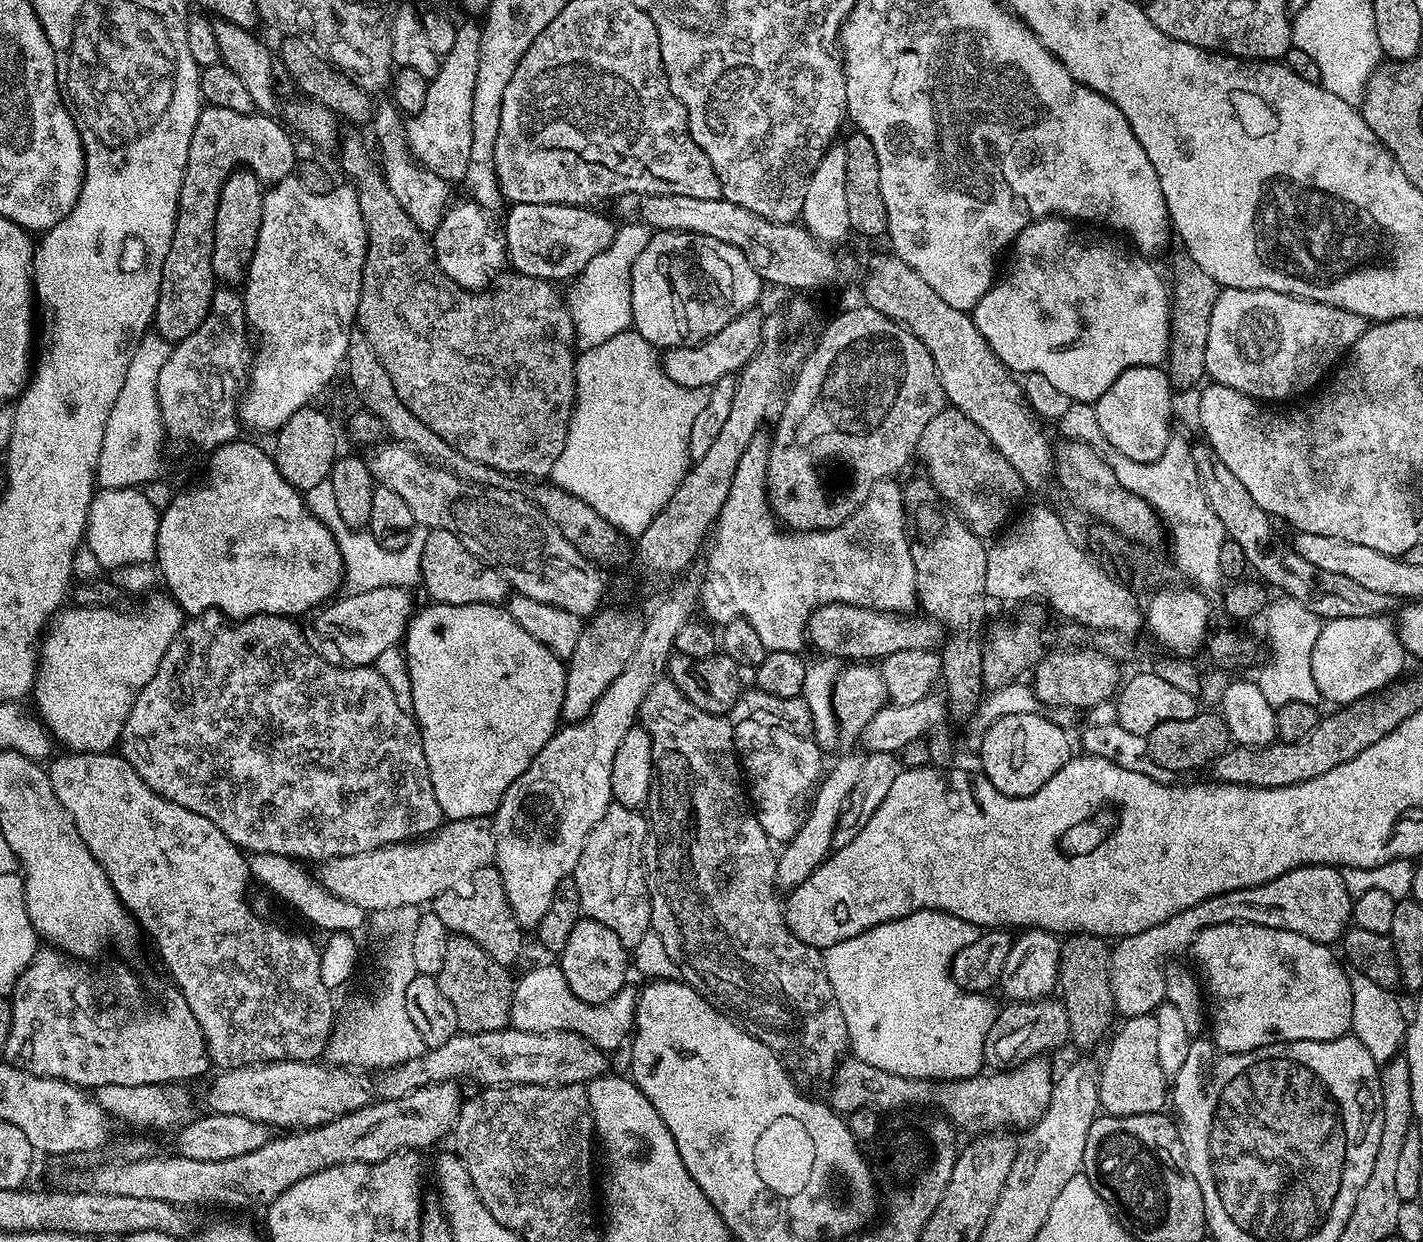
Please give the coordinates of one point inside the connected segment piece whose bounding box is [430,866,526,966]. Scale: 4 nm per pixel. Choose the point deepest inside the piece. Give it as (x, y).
(478, 909)

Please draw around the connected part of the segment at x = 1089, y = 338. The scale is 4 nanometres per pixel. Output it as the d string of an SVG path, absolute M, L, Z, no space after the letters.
M1049 218L1047 220L1035 220L1030 226L1026 226L1016 236L1011 245L1012 261L1008 264L1008 273L993 283L992 288L972 309L970 315L982 338L990 346L990 350L1000 361L1013 373L1023 374L1025 372L1037 372L1046 374L1046 379L1058 386L1066 398L1070 398L1077 404L1095 404L1114 386L1114 382L1126 370L1131 368L1155 368L1163 365L1168 359L1168 339L1170 338L1170 322L1172 313L1170 311L1170 288L1162 277L1156 273L1156 268L1151 264L1151 259L1145 258L1141 253L1131 247L1123 248L1120 244L1072 244L1073 225L1064 218Z

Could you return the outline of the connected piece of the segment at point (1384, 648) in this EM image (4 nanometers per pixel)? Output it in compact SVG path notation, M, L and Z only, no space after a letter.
M1383 615L1370 617L1337 618L1324 622L1321 633L1318 634L1310 654L1310 672L1314 678L1314 686L1320 696L1324 695L1332 703L1332 706L1353 704L1355 700L1362 700L1372 693L1387 688L1401 675L1400 668L1396 663L1405 659L1404 647L1400 639L1396 637L1393 625L1386 622Z

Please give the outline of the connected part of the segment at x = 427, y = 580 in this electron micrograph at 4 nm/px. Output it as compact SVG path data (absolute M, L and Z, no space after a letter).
M431 529L425 535L420 563L422 588L437 604L495 604L503 605L510 595L510 585L497 568L482 562L450 530Z

